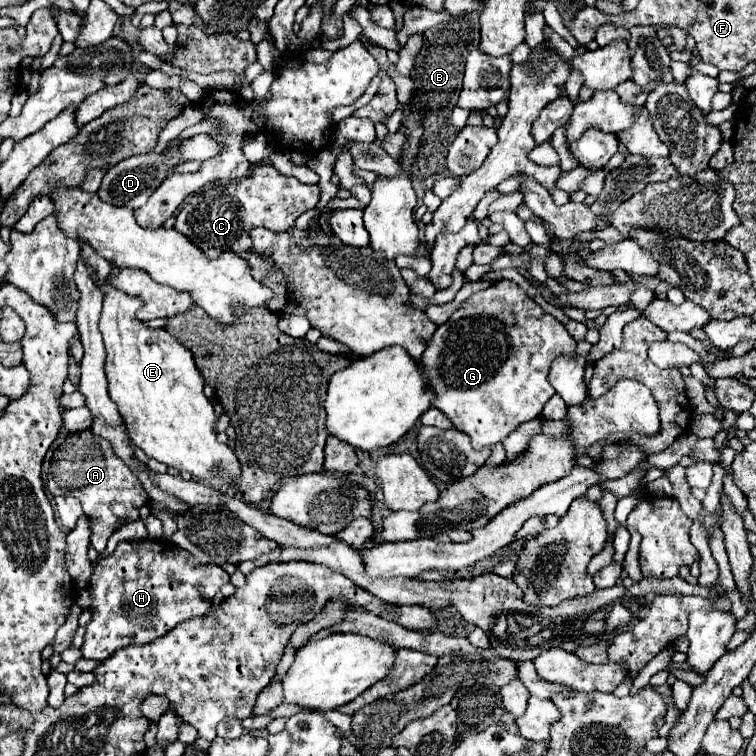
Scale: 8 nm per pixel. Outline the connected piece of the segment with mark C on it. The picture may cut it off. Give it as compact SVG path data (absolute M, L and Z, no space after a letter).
M264 164L256 166L250 176L236 180L234 184L194 194L190 202L176 214L174 228L190 238L192 244L198 244L198 248L202 248L210 260L218 258L224 250L236 252L238 256L246 258L254 280L264 280L266 276L278 272L278 264L272 264L272 260L252 252L250 230L262 226L272 232L286 232L294 226L294 220L300 214L316 206L318 196L320 190L316 184L302 184L296 178L282 176L274 166Z

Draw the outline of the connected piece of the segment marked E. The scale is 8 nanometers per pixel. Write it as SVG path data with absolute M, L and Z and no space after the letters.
M108 284L102 288L106 296L100 332L106 348L108 394L118 406L128 436L146 456L166 466L186 470L200 480L214 478L220 490L228 490L242 474L240 464L234 450L228 444L220 444L216 438L216 410L202 392L204 380L194 364L192 352L176 342L164 328L152 330L134 318L136 310L142 306L140 298Z

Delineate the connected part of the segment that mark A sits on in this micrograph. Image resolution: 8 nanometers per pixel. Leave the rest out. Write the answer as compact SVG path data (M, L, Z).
M90 430L68 434L54 450L46 476L46 488L54 498L74 496L82 502L84 516L90 520L90 542L100 554L106 550L108 538L120 528L120 522L128 524L138 520L138 510L150 500L136 474L122 460L118 460L118 456L114 456L110 442Z

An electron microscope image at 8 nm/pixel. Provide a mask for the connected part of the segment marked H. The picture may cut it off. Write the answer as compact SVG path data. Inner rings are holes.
M170 540L120 542L112 554L100 558L92 568L88 584L92 620L86 624L84 644L80 648L82 658L102 662L118 648L156 640L176 624L206 614L228 578L220 566L198 564L194 556L182 552L182 548L174 548Z

